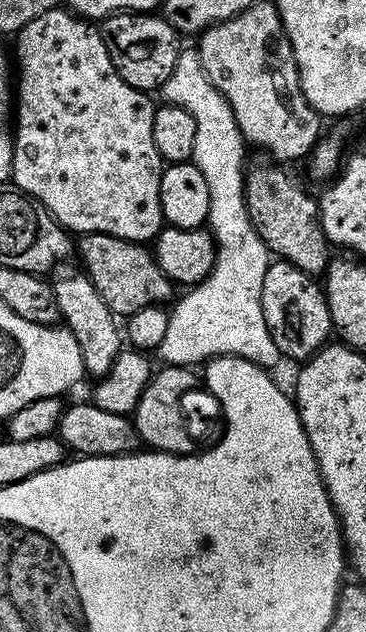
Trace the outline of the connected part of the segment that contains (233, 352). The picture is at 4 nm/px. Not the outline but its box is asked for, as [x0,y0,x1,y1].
[158,47,282,370]

